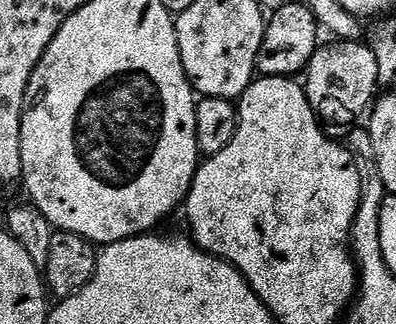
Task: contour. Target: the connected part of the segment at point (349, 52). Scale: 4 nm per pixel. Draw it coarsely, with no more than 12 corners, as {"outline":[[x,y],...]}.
{"outline":[[362,41],[321,44],[304,73],[323,126],[367,114],[380,82]]}

